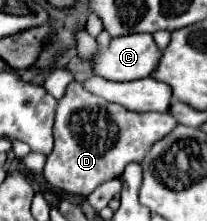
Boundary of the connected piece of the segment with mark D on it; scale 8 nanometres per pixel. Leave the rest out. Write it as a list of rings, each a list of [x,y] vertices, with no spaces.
[[[78,81],[68,87],[64,99],[56,107],[54,123],[54,149],[46,157],[44,179],[50,187],[88,197],[98,185],[120,179],[126,165],[142,163],[152,145],[164,139],[176,127],[176,119],[170,113],[136,113],[122,105],[104,101],[82,89]]]

